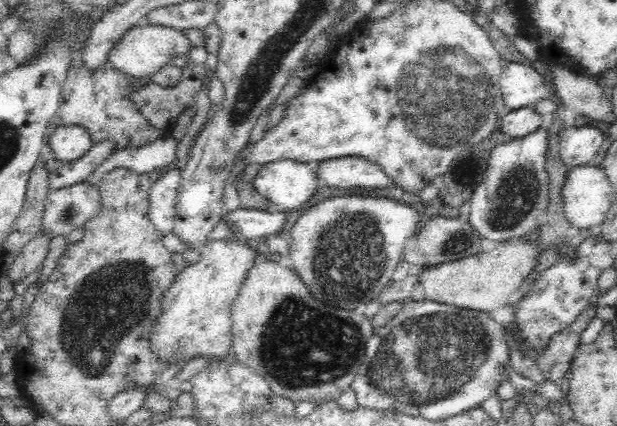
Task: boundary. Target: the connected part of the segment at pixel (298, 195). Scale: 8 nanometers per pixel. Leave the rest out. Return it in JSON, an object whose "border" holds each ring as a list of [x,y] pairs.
{"border":[[[283,159],[260,166],[252,185],[280,210],[290,211],[298,209],[316,193],[317,181],[306,164]]]}

